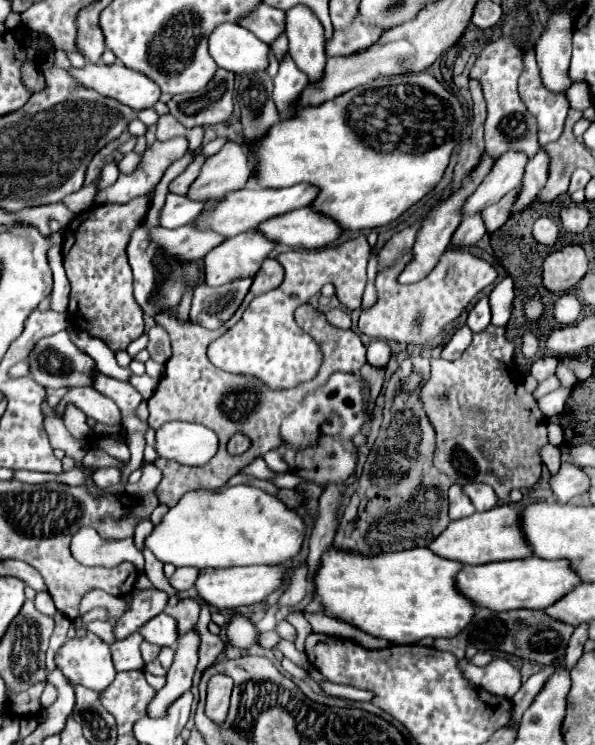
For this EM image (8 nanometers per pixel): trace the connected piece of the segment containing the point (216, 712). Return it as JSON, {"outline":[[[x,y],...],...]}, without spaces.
{"outline":[[[214,675],[208,681],[208,697],[206,697],[206,715],[216,723],[222,725],[228,715],[228,703],[232,693],[232,679],[228,675]]]}

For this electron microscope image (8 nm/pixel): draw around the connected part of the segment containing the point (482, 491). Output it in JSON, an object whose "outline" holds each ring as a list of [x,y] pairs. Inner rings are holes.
{"outline":[[[470,483],[462,489],[466,489],[468,497],[472,497],[476,511],[486,511],[486,509],[492,509],[498,505],[498,497],[496,497],[494,489],[486,483]]]}

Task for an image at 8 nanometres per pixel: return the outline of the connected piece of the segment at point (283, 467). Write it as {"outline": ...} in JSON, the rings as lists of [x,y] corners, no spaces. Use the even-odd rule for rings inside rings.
{"outline":[[[277,449],[267,452],[263,456],[263,459],[265,460],[267,466],[276,473],[288,471],[288,465],[282,459],[281,453]]]}

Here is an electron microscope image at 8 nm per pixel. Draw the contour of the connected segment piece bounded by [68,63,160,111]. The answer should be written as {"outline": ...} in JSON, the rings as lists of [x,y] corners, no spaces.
{"outline":[[[88,63],[82,69],[68,69],[68,73],[84,87],[120,101],[134,111],[154,107],[160,99],[160,87],[144,73],[126,69],[122,63],[96,65]]]}

